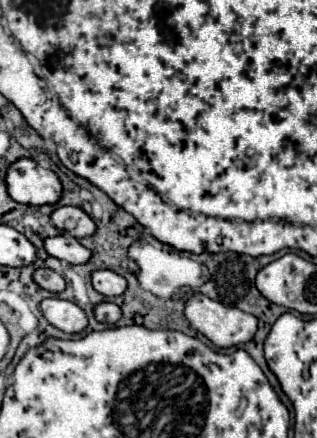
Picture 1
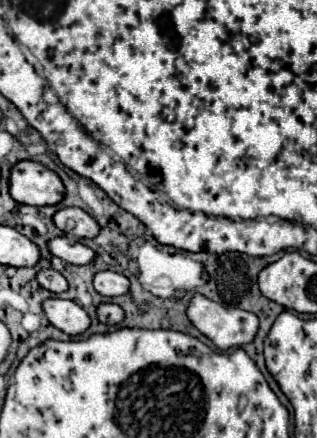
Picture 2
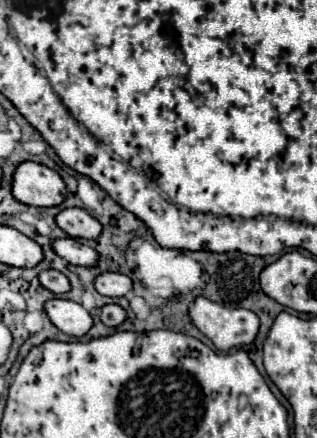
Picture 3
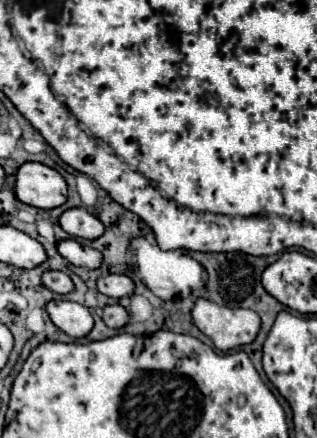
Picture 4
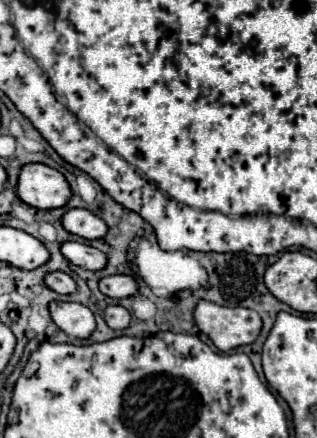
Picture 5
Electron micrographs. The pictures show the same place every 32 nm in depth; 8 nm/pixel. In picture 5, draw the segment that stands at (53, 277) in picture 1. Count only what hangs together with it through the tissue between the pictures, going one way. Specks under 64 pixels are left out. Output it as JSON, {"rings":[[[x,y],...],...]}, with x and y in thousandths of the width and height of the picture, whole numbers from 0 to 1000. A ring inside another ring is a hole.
{"rings":[[[158,621],[158,626],[145,626],[139,639],[145,639],[145,653],[164,658],[170,667],[183,667],[183,671],[227,671],[227,667],[240,667],[240,644],[202,621]]]}

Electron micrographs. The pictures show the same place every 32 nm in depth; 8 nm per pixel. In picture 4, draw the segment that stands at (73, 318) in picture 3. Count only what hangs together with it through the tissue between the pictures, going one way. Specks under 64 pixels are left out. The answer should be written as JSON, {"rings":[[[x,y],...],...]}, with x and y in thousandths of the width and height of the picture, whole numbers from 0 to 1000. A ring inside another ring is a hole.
{"rings":[[[164,685],[145,699],[164,735],[221,772],[265,772],[297,749],[297,726],[265,694],[215,685]]]}

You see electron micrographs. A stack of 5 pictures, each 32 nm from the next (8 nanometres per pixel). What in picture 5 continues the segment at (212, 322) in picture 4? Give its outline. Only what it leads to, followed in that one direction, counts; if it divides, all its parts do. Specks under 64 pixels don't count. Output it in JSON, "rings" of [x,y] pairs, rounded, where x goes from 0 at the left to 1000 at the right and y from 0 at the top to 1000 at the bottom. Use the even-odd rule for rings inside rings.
{"rings":[[[650,685],[625,689],[612,735],[700,804],[808,781],[826,749],[826,731],[801,708],[757,699],[713,703]]]}

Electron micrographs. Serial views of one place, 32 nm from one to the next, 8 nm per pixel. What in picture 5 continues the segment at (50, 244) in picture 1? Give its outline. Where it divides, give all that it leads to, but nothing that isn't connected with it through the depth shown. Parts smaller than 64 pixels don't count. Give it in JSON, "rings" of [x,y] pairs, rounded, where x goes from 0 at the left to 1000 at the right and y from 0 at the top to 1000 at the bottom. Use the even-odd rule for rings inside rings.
{"rings":[[[208,553],[196,557],[196,580],[233,603],[233,607],[252,607],[252,612],[271,612],[271,616],[322,616],[334,607],[334,580],[315,575],[309,566],[284,562],[284,557],[265,557],[265,553]]]}

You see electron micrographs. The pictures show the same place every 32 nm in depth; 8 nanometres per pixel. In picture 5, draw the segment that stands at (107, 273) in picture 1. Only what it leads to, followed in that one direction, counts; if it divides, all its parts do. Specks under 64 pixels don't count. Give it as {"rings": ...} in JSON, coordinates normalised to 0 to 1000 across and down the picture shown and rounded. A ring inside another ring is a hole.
{"rings":[[[334,630],[315,639],[315,662],[322,671],[347,676],[347,680],[404,680],[423,676],[435,667],[435,648],[416,630]]]}

